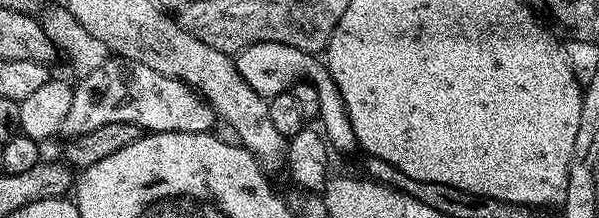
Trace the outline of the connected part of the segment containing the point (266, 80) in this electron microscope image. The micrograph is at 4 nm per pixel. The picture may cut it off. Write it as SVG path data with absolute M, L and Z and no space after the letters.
M262 41L251 44L240 52L235 59L239 74L255 91L265 98L276 97L277 94L285 93L299 83L300 80L308 81L317 88L320 96L321 111L318 115L324 138L335 150L347 151L356 146L353 127L349 122L347 108L337 91L336 81L329 75L326 64L314 54L301 51L300 48L290 47L285 43L273 43Z

